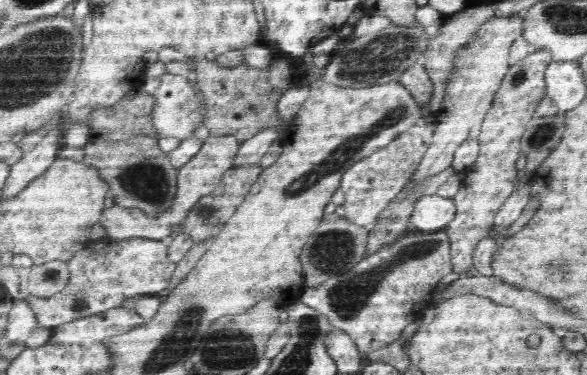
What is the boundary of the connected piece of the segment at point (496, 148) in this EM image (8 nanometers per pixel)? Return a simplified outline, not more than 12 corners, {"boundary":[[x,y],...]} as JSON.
{"boundary":[[547,48],[510,65],[453,202],[454,275],[472,270],[521,173],[527,124],[546,95]]}

